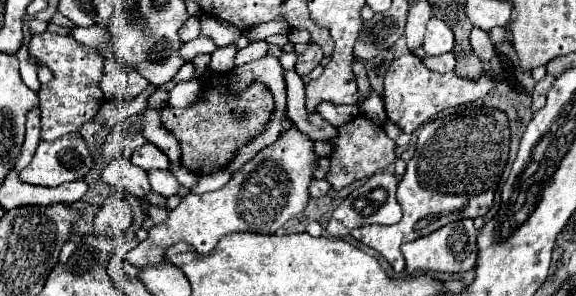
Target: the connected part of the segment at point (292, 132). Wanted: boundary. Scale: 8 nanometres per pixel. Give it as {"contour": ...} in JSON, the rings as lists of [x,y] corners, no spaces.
{"contour":[[[296,127],[288,129],[274,145],[250,159],[240,173],[234,173],[222,189],[204,195],[186,195],[182,203],[170,211],[168,221],[154,225],[148,231],[148,239],[130,251],[126,261],[138,269],[146,269],[166,263],[166,249],[178,241],[190,243],[198,253],[210,253],[216,243],[230,233],[276,233],[288,219],[302,213],[308,203],[308,183],[314,179],[312,171],[316,167],[312,147],[314,143],[298,133]]]}

